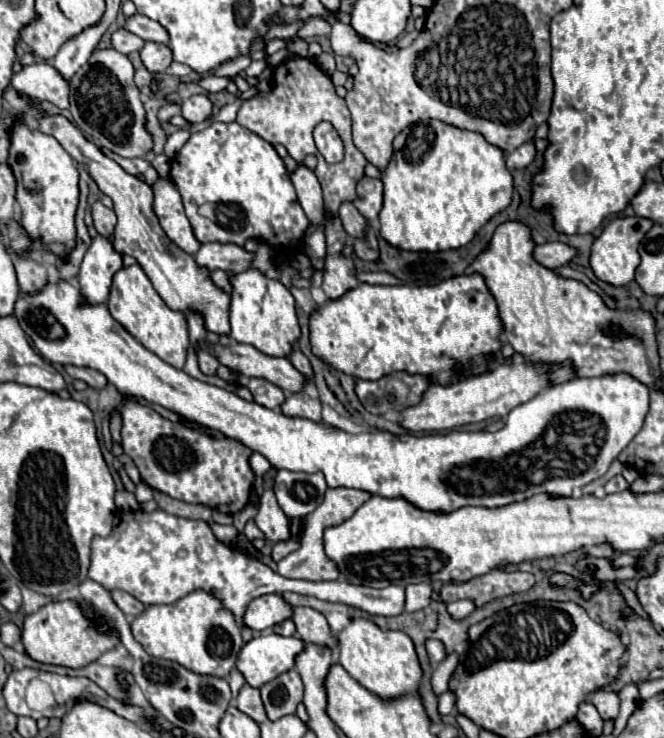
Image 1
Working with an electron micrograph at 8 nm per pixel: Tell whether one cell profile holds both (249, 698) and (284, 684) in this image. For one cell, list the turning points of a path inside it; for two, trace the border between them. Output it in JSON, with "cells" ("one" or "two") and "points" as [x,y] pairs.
{"cells":"two","points":[[259,688],[260,696],[268,720]]}

